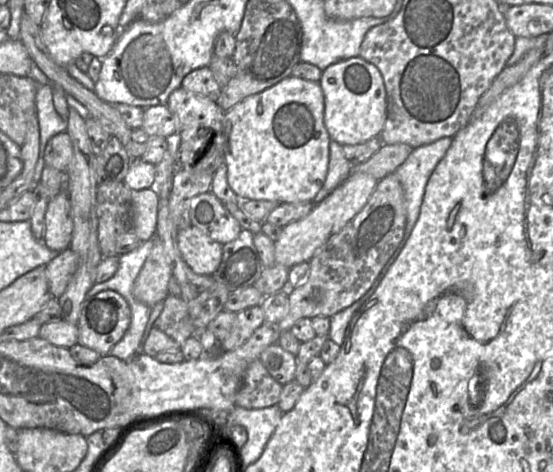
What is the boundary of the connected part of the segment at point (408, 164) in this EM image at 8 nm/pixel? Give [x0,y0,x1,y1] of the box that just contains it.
[394,137,451,237]

